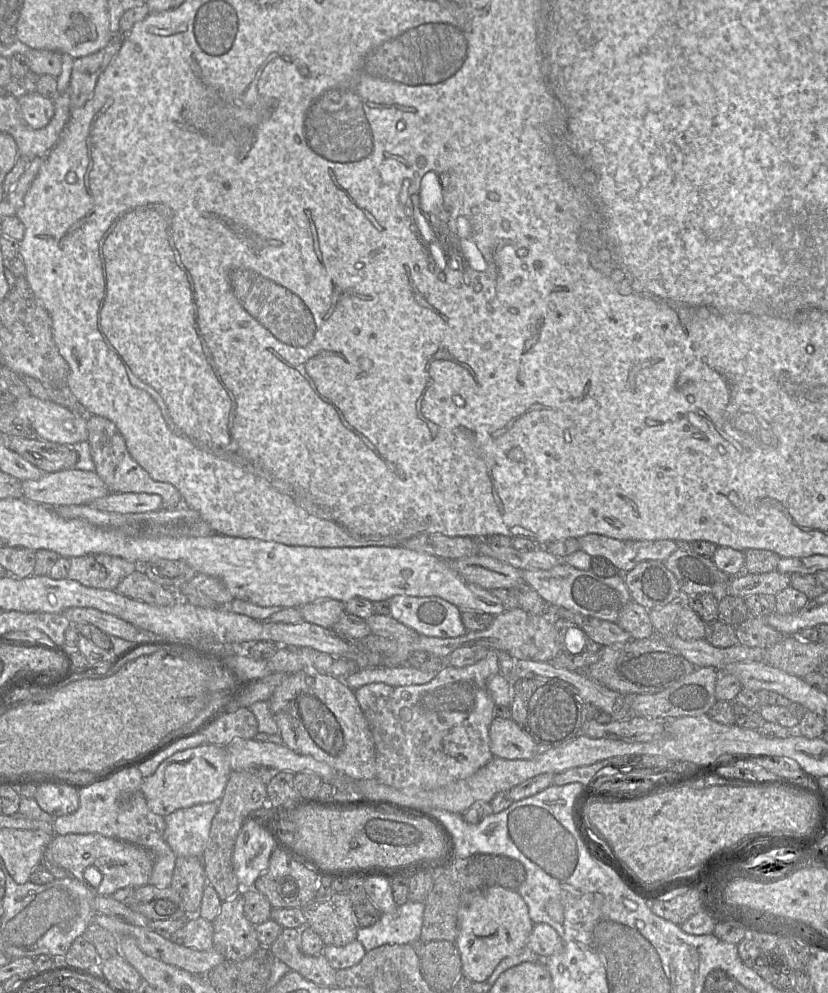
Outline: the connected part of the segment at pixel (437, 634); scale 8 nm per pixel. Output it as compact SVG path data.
M396 595L387 601L390 603L390 616L421 636L447 639L463 636L467 632L462 622L462 610L440 597Z

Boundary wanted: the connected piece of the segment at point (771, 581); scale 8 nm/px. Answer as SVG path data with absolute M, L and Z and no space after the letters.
M771 571L760 574L741 572L731 578L728 595L747 597L753 594L770 594L776 596L790 586L790 574Z

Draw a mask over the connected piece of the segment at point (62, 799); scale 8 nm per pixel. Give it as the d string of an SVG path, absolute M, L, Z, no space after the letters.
M42 785L37 787L34 799L54 818L72 814L79 807L78 791L69 786Z

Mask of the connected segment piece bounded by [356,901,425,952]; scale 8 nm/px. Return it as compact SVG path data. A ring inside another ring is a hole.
M407 901L394 913L382 913L372 926L358 928L357 940L366 952L385 944L420 943L425 905Z

